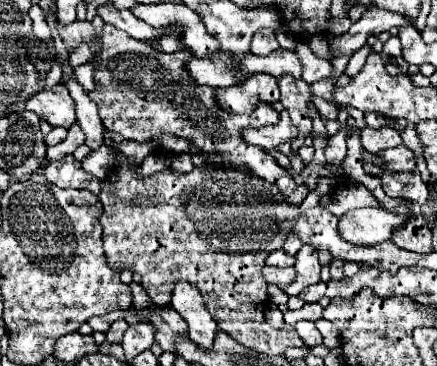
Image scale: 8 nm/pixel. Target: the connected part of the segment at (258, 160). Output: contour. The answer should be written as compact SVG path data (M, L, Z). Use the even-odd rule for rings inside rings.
M78 19L72 25L68 25L66 29L58 29L58 31L60 31L60 37L68 45L70 51L74 51L80 43L88 43L90 47L100 45L100 49L94 51L94 59L88 61L90 65L94 65L94 81L96 81L96 89L90 91L88 97L96 101L98 111L100 111L100 119L108 131L114 131L114 133L122 135L124 139L138 141L138 143L154 141L154 137L158 137L158 135L186 137L192 145L198 145L198 151L190 153L196 169L210 173L210 171L222 167L222 169L234 169L240 173L250 173L250 175L262 177L268 183L274 183L280 189L280 193L284 195L284 201L290 203L292 207L298 207L304 201L304 197L310 191L308 185L304 185L304 183L296 185L296 181L290 177L290 173L284 167L280 167L268 151L264 151L262 147L256 147L256 145L248 145L242 137L242 131L246 131L246 129L260 129L266 125L276 125L280 121L280 113L272 107L272 103L260 101L250 115L234 115L234 113L224 111L216 101L216 87L194 83L194 79L188 71L188 63L194 59L190 49L182 49L176 53L162 53L144 41L134 41L134 39L126 37L126 33L116 29L114 25L104 25L102 35L98 37L92 23L78 21ZM208 157L218 157L224 161L224 165L208 163Z

